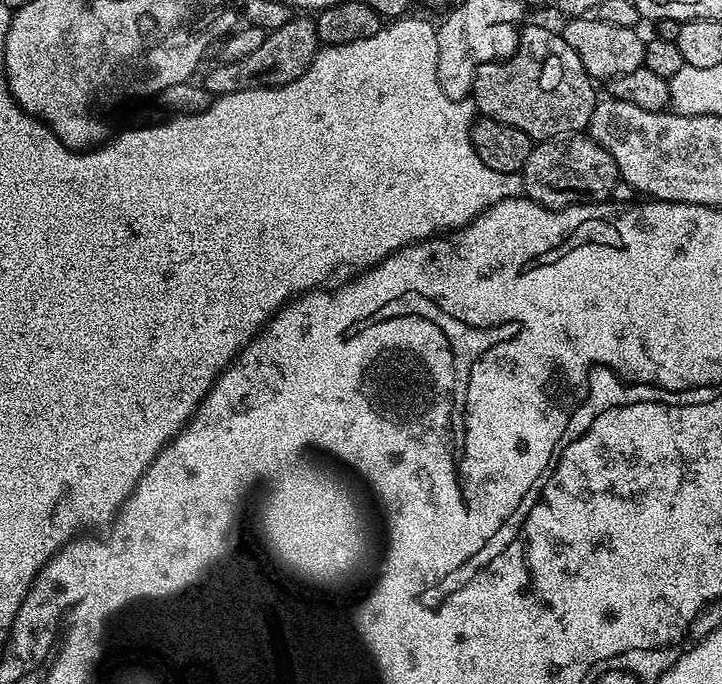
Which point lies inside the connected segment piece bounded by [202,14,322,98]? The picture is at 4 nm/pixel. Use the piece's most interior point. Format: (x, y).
(286, 52)

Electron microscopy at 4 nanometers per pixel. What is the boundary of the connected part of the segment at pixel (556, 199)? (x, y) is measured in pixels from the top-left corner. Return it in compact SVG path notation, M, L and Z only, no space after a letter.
M573 133L533 145L522 169L524 192L547 208L567 208L569 204L595 204L609 199L621 183L614 158L588 134Z

